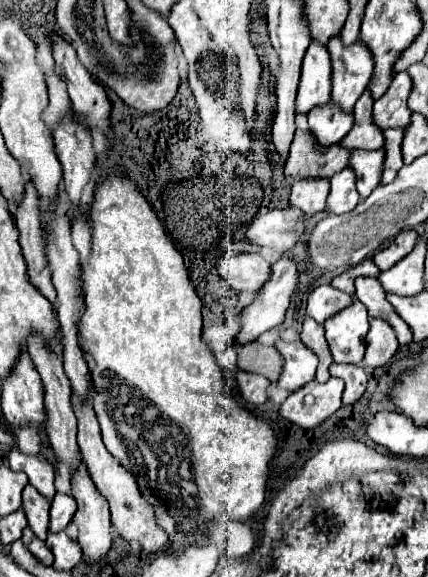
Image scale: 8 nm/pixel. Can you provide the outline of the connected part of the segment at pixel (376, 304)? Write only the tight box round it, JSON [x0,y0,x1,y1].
[356,277,412,345]

